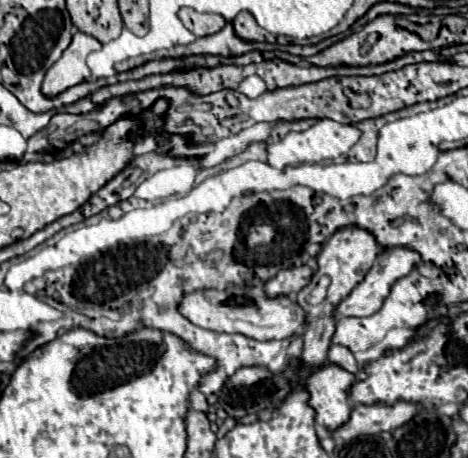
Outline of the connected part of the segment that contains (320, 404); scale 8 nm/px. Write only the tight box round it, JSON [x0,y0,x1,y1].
[304,364,354,432]

